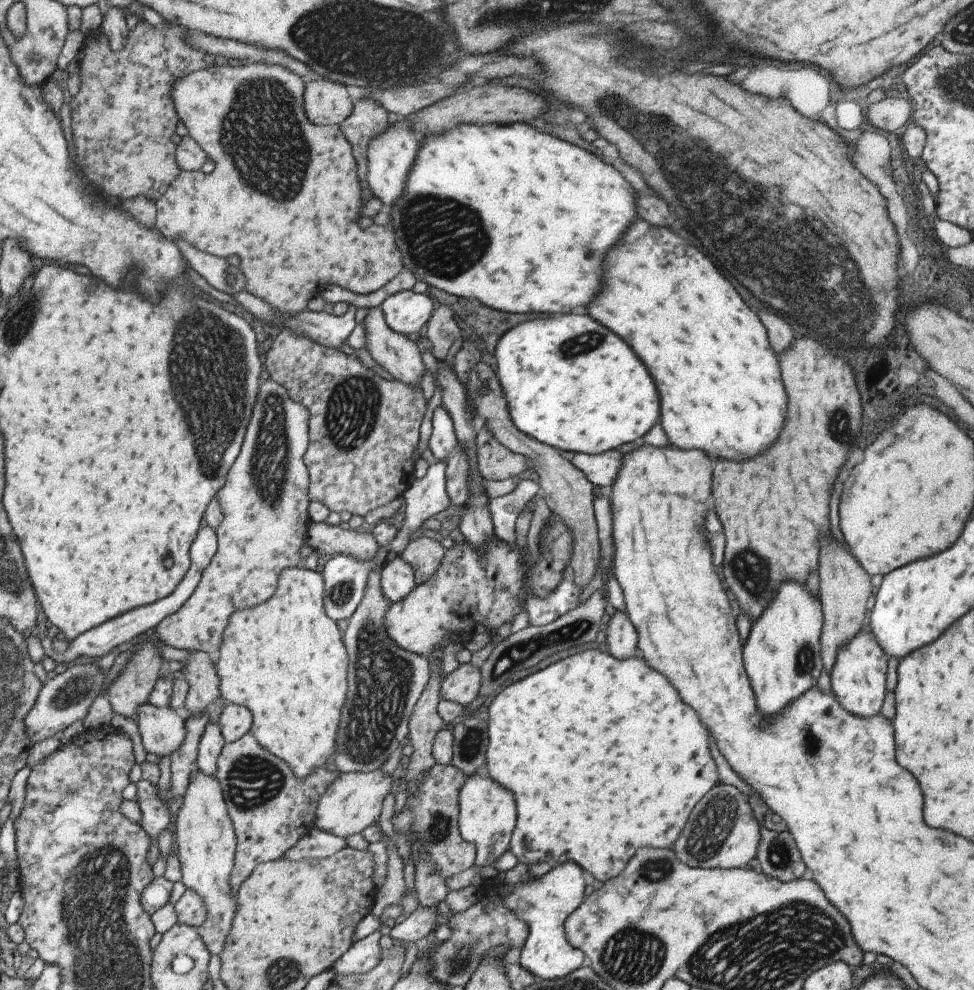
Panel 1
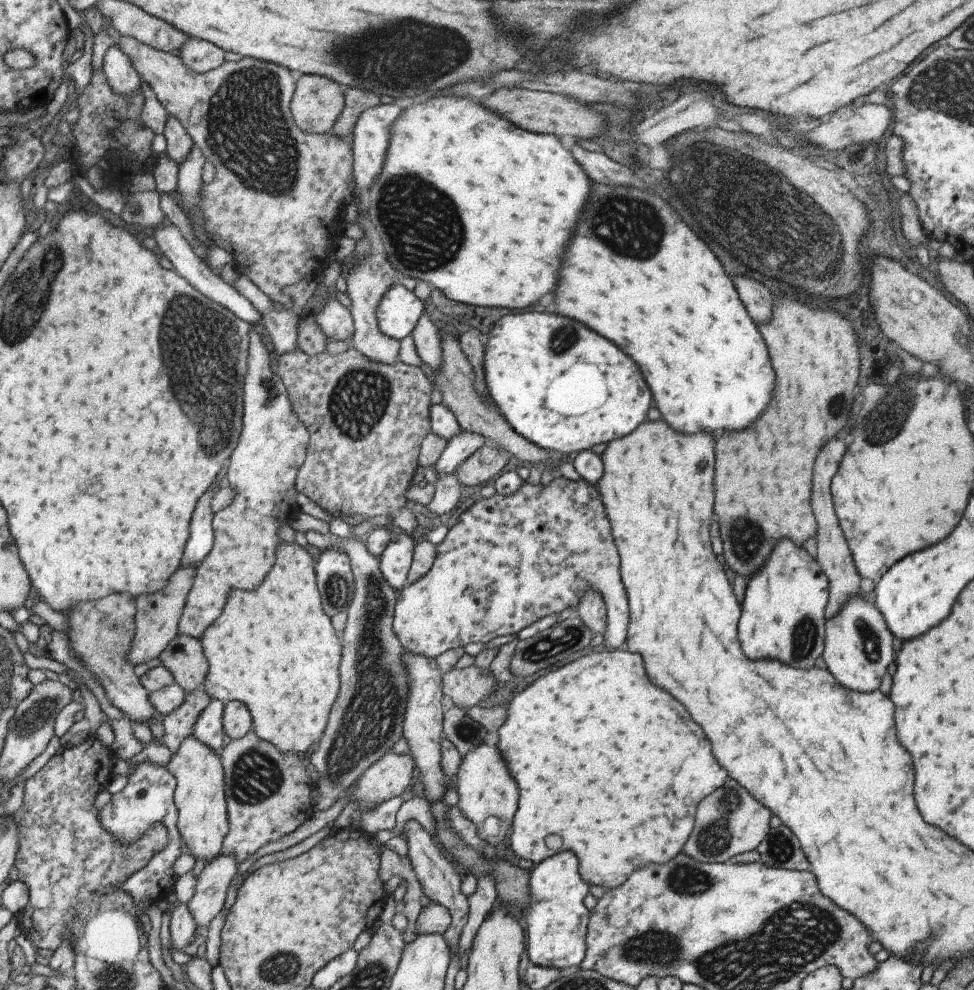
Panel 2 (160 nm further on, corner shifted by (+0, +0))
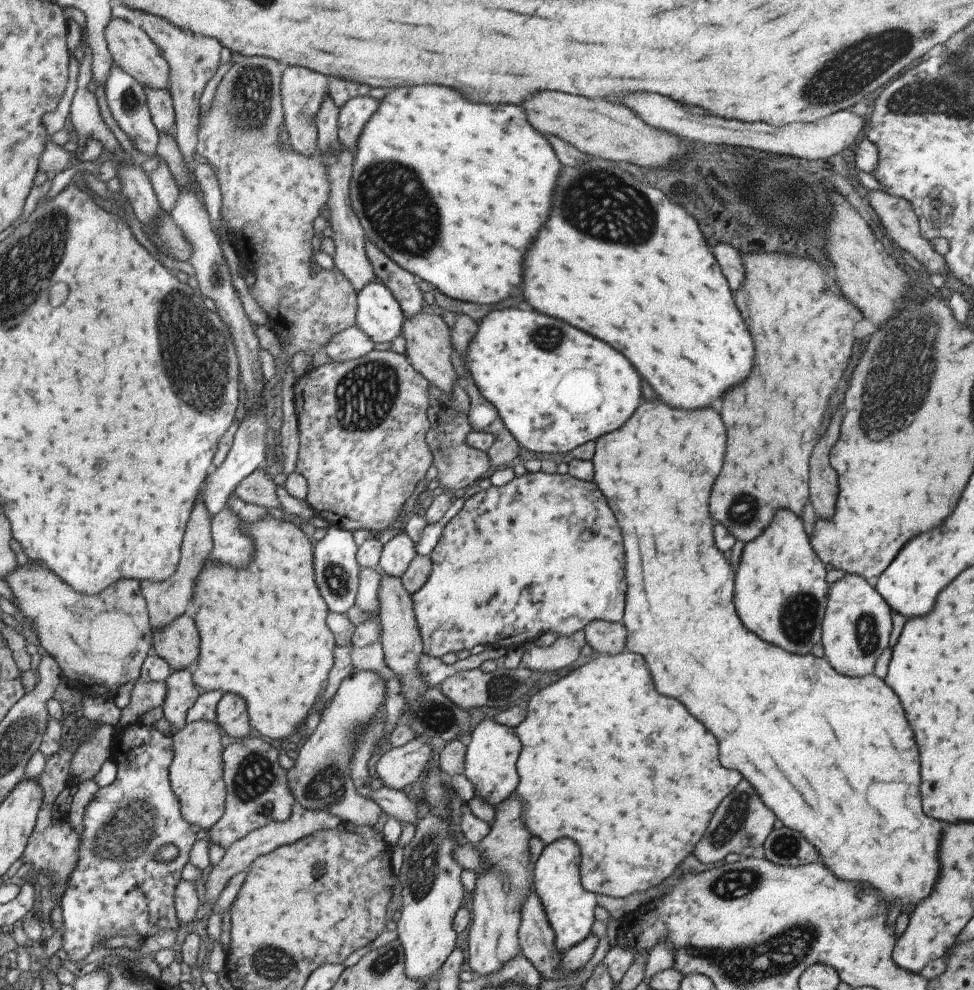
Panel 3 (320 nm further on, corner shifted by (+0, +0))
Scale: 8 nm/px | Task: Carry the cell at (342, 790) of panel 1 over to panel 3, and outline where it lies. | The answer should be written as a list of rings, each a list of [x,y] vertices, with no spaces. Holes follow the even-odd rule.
[[[419,736],[404,745],[392,747],[376,760],[375,770],[383,785],[402,789],[417,780],[421,772],[427,770],[431,762],[430,739]]]

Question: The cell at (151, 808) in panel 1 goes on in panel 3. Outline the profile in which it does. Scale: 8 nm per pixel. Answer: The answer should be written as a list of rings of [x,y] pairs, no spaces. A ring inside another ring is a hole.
[[[133,721],[128,725],[125,725],[122,729],[117,730],[117,726],[113,726],[115,734],[111,736],[110,750],[112,752],[109,757],[112,757],[112,761],[116,766],[115,779],[109,785],[99,787],[97,792],[91,798],[91,801],[86,805],[82,821],[78,826],[79,838],[81,838],[81,844],[79,844],[79,856],[77,863],[75,863],[74,870],[68,876],[66,880],[66,889],[59,899],[59,908],[62,910],[61,920],[63,920],[63,943],[62,949],[66,952],[69,959],[73,962],[79,961],[88,956],[88,952],[92,951],[92,948],[101,942],[102,939],[106,939],[112,936],[139,936],[141,939],[151,938],[161,930],[177,930],[178,918],[174,909],[174,890],[179,879],[182,878],[183,867],[188,863],[187,858],[189,856],[189,850],[195,843],[195,834],[200,829],[195,825],[191,826],[181,815],[179,810],[179,803],[176,799],[175,793],[170,787],[168,779],[168,768],[172,761],[172,737],[170,734],[166,734],[160,731],[155,724],[144,725],[139,721]],[[173,845],[177,849],[175,858],[169,859],[167,862],[154,859],[156,852],[164,846]]]

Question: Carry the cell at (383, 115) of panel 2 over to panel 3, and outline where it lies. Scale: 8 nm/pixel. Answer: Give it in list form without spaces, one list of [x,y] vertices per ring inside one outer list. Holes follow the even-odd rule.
[[[369,95],[356,96],[346,100],[342,107],[338,108],[336,129],[340,144],[354,155],[355,143],[362,131],[363,125],[367,124],[374,110],[378,107],[378,100]]]

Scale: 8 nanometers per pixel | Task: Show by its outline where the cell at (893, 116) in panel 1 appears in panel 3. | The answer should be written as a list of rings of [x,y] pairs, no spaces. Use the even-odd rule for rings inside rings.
[[[631,94],[623,102],[625,106],[631,108],[633,114],[649,126],[673,133],[680,139],[688,139],[703,145],[719,144],[719,146],[739,146],[739,148],[777,152],[777,154],[817,160],[821,163],[840,150],[845,151],[848,146],[853,146],[863,128],[863,119],[846,109],[810,123],[789,123],[781,128],[773,128],[769,124],[741,124],[733,120],[717,120],[717,118],[705,116],[699,108],[693,108],[693,112],[689,112],[689,108],[681,108],[673,100],[661,98],[655,94]]]

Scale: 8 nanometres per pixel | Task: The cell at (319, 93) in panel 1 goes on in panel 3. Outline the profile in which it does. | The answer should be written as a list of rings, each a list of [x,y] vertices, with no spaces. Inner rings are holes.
[[[287,65],[280,76],[280,103],[284,114],[284,123],[289,135],[288,142],[290,148],[298,155],[304,157],[313,157],[317,154],[316,148],[316,126],[314,123],[314,114],[318,111],[319,105],[322,103],[323,95],[327,95],[328,78],[318,72],[309,70],[307,67],[299,65]]]

